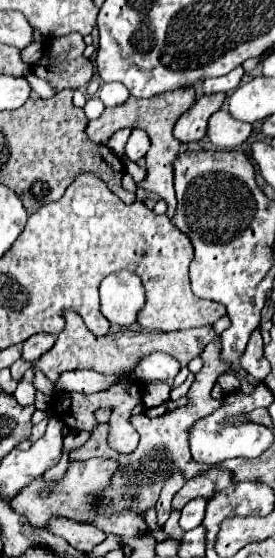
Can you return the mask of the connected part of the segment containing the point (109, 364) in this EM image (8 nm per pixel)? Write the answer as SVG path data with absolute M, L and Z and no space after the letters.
M65 310L65 328L57 336L55 346L39 358L37 366L47 374L51 382L57 382L61 372L65 370L79 370L79 368L91 368L103 374L123 374L123 372L133 372L133 362L137 358L151 354L151 352L165 352L171 354L173 358L179 360L181 366L187 366L195 356L201 354L201 350L217 338L211 326L201 326L201 328L189 328L189 330L177 330L177 332L133 332L133 330L119 330L115 334L105 334L105 336L95 336L93 332L87 330L83 318L75 310Z

